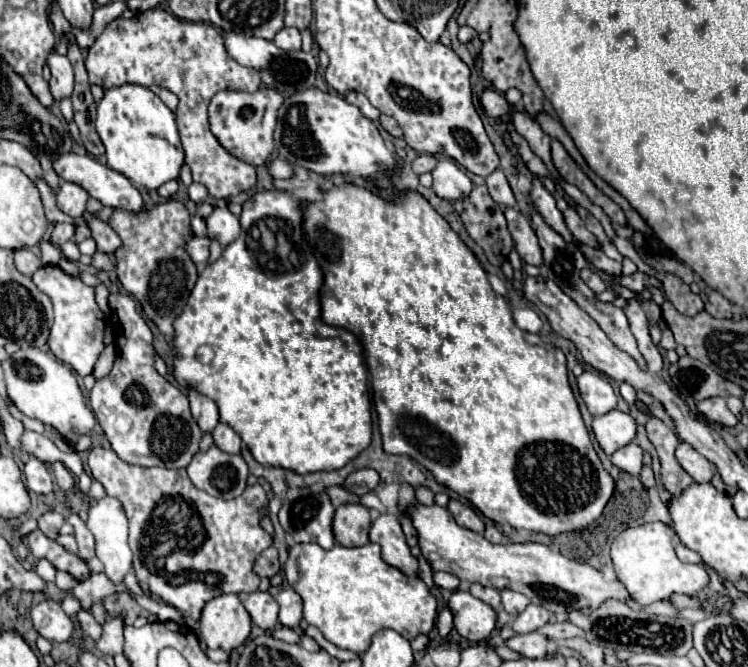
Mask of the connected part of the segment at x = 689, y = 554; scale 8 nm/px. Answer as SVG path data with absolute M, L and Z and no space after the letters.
M674 537L674 549L676 549L676 555L678 555L680 561L684 561L684 563L702 563L702 557L696 551L686 549L676 537Z

